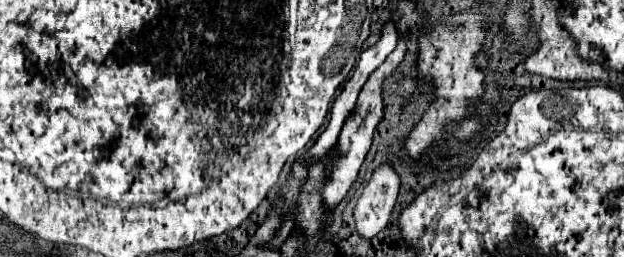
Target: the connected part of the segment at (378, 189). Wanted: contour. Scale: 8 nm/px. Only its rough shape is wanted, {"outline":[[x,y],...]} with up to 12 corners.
{"outline":[[390,162],[374,170],[354,208],[362,238],[386,228],[400,190]]}

